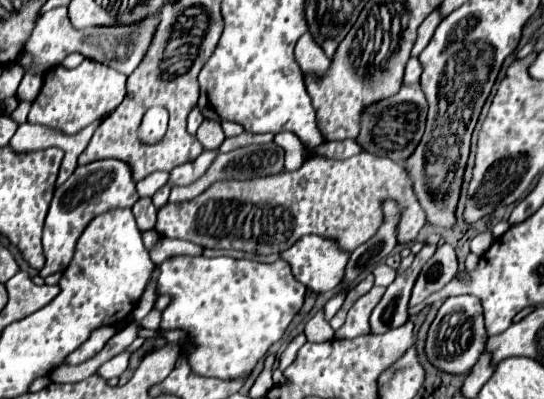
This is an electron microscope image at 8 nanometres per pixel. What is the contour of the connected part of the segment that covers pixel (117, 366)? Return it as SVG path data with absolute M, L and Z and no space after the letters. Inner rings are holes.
M138 337L131 346L127 347L123 353L119 353L113 361L107 361L99 371L97 375L101 375L103 379L111 379L113 377L119 377L125 369L127 369L127 361L129 361L131 354L140 348L144 343L144 338Z

